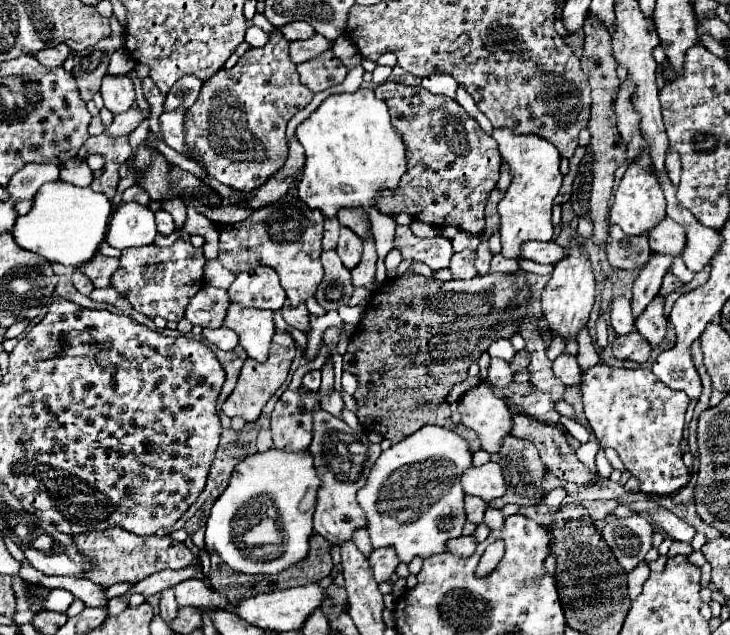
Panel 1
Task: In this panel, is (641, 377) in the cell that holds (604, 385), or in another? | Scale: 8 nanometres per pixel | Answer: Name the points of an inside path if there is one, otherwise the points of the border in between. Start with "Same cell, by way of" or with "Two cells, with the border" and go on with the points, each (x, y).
Same cell, by way of (623, 381)

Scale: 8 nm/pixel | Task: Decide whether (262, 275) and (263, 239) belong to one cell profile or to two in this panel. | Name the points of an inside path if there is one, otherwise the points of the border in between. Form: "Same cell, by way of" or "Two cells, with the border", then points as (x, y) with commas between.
Two cells, with the border (236, 275), (238, 275), (240, 272), (245, 272), (249, 269), (254, 269), (256, 266), (272, 267), (278, 273), (281, 285), (284, 287), (288, 302)

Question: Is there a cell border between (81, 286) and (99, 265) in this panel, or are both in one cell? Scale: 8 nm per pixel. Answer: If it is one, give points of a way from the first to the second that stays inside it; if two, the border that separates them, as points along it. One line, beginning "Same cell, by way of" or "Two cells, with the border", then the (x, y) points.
Two cells, with the border (79, 268), (82, 274), (88, 276), (88, 278), (92, 281), (92, 284), (95, 286), (95, 288)

